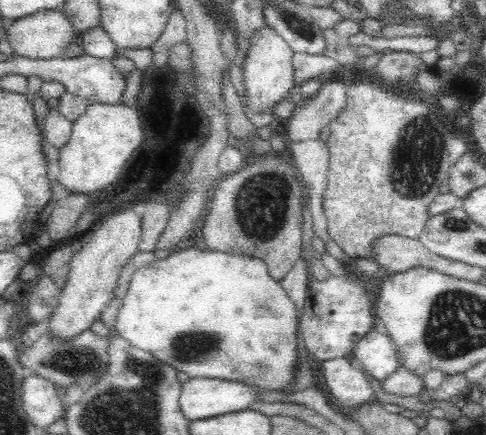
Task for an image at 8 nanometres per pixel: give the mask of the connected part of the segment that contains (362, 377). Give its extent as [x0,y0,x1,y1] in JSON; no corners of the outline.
[317,358,375,407]

